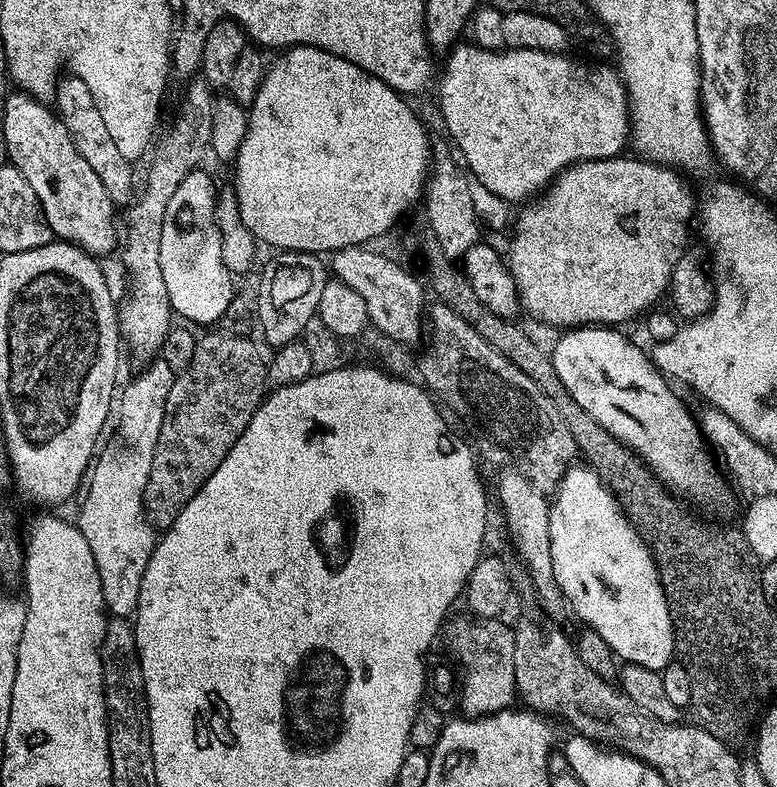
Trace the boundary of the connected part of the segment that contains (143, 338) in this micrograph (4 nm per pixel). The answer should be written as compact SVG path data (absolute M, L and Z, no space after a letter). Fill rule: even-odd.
M196 78L187 85L188 93L168 128L164 137L159 137L151 153L152 165L144 180L144 189L139 189L138 199L127 209L128 229L122 232L122 252L124 248L124 268L128 271L128 301L118 308L120 335L123 347L136 360L151 362L160 354L162 342L174 324L172 304L168 301L166 284L162 282L162 268L158 262L158 250L162 246L162 222L166 222L166 206L174 198L178 186L201 167L204 155L209 155L211 142L211 118L213 95L203 79Z

